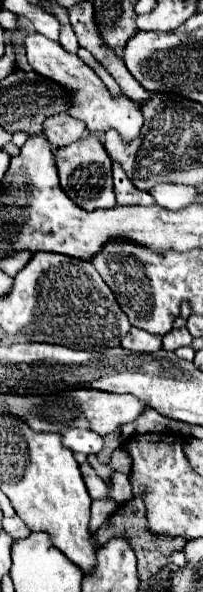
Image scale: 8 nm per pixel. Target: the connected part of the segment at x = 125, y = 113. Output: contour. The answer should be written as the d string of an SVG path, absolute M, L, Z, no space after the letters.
M27 33L25 37L25 49L27 49L27 59L29 59L29 65L35 73L55 81L57 85L61 85L63 89L69 91L69 101L71 105L67 105L67 111L71 117L75 119L81 119L85 121L87 129L89 131L109 131L109 129L115 129L123 143L131 143L141 127L143 127L143 113L141 109L137 107L137 103L133 103L129 97L125 95L119 95L119 97L113 97L107 89L107 85L95 75L95 71L91 67L87 67L77 55L71 55L67 53L59 43L43 37L41 33Z

